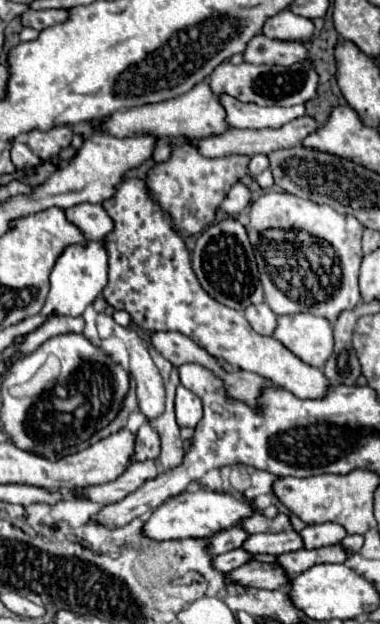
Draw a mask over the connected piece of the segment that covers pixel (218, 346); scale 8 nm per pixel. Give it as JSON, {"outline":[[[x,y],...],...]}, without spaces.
{"outline":[[[123,179],[115,197],[103,201],[103,207],[115,221],[115,231],[107,235],[109,283],[103,289],[103,297],[111,307],[131,313],[133,323],[141,329],[179,331],[213,357],[271,379],[299,399],[327,397],[331,381],[321,369],[303,363],[277,339],[255,333],[241,311],[223,307],[199,287],[185,241],[171,229],[171,219],[147,195],[143,179]]]}

